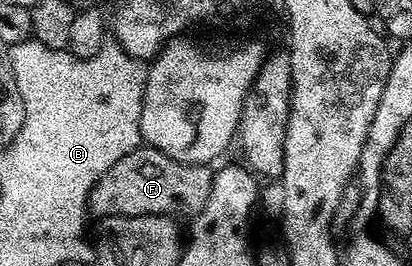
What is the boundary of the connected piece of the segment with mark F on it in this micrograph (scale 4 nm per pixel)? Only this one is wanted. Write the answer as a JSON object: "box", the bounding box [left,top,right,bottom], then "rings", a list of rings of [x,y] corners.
{"box":[87,146,212,218],"rings":[[[140,146],[125,158],[113,162],[93,186],[87,199],[90,215],[104,216],[170,216],[195,218],[209,202],[212,169],[205,164],[186,164],[169,158],[156,148]]]}

